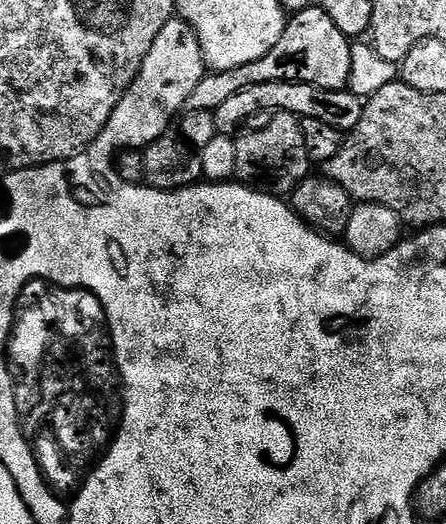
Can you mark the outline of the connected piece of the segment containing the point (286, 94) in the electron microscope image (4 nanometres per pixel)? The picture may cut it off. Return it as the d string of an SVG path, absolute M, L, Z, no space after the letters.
M276 81L264 85L252 85L240 93L236 93L236 97L228 97L228 101L224 101L224 105L217 107L213 113L216 117L219 135L233 136L239 130L237 127L241 123L248 122L253 115L258 115L261 111L292 113L301 120L319 119L324 121L324 125L332 125L337 131L348 133L352 129L356 129L356 125L360 125L363 106L363 100L349 89L333 91L332 89L320 89L316 85L307 83Z

